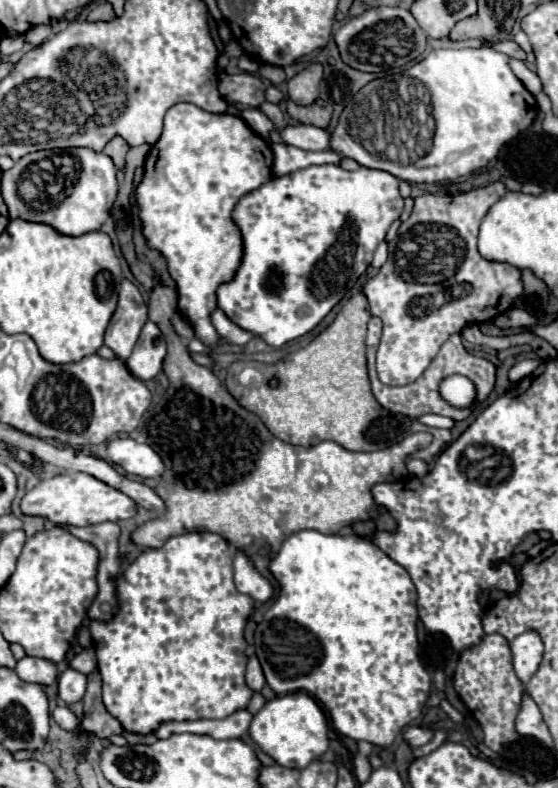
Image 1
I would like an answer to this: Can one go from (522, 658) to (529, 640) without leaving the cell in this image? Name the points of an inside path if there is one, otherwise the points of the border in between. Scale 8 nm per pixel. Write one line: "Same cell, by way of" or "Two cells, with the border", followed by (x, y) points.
Same cell, by way of (517, 646)

